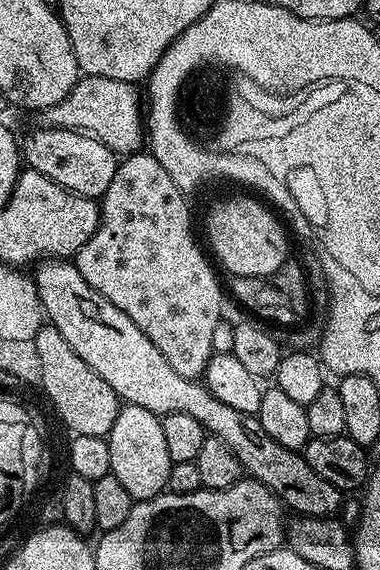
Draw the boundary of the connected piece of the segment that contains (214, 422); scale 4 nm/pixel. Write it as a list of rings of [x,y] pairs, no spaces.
[[[42,258],[36,267],[37,296],[44,318],[63,337],[63,341],[67,341],[67,345],[71,345],[71,349],[75,349],[75,353],[79,353],[79,357],[83,357],[83,361],[87,361],[87,365],[91,365],[91,369],[99,373],[99,377],[103,377],[103,381],[107,381],[111,389],[115,389],[118,400],[128,405],[139,405],[160,416],[187,413],[187,417],[195,417],[195,421],[199,421],[199,425],[203,425],[212,438],[223,441],[223,445],[229,446],[231,453],[239,457],[242,472],[248,478],[257,479],[263,485],[267,485],[267,489],[274,491],[290,512],[297,511],[293,513],[310,519],[327,519],[338,514],[337,510],[340,509],[343,499],[342,491],[331,485],[331,481],[319,477],[319,473],[315,473],[315,469],[307,465],[304,454],[279,445],[279,441],[271,441],[271,437],[267,437],[267,429],[263,429],[256,415],[239,413],[239,409],[223,405],[223,401],[219,401],[205,388],[204,382],[175,373],[167,357],[163,357],[163,353],[159,353],[159,349],[151,345],[151,341],[139,329],[139,325],[135,325],[135,321],[127,317],[127,313],[115,309],[115,305],[111,305],[111,301],[107,301],[103,293],[95,293],[95,289],[91,289],[91,285],[83,281],[83,273],[79,273],[76,262],[69,259]]]

